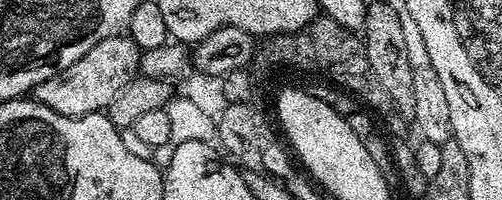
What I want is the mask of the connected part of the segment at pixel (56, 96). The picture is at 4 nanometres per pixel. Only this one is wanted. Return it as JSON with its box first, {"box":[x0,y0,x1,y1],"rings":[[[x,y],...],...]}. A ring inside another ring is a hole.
{"box":[33,33,140,115],"rings":[[[126,33],[105,37],[105,41],[97,41],[97,45],[93,45],[85,57],[38,83],[33,97],[38,103],[44,103],[62,115],[88,115],[103,111],[110,108],[113,97],[117,97],[117,93],[140,74],[140,54],[139,46]]]}

